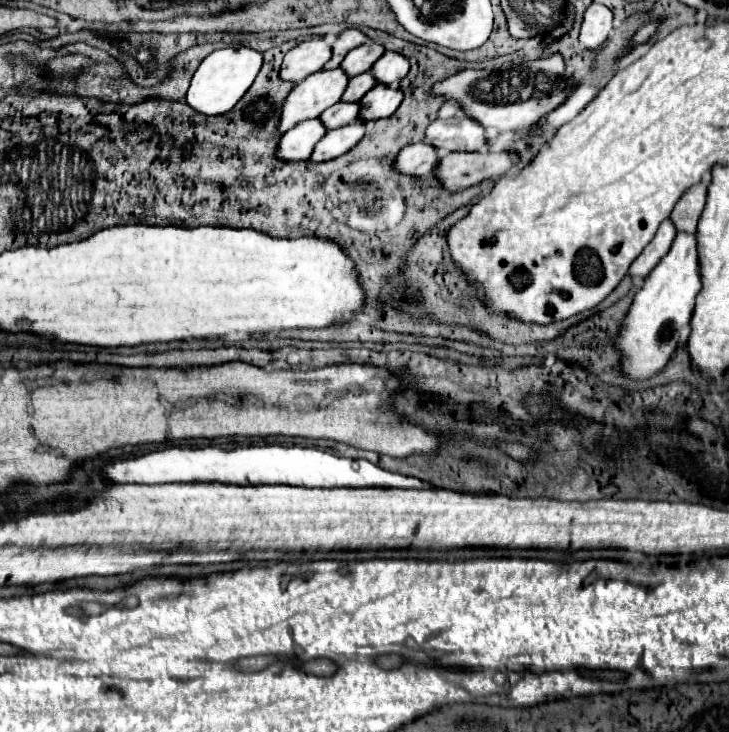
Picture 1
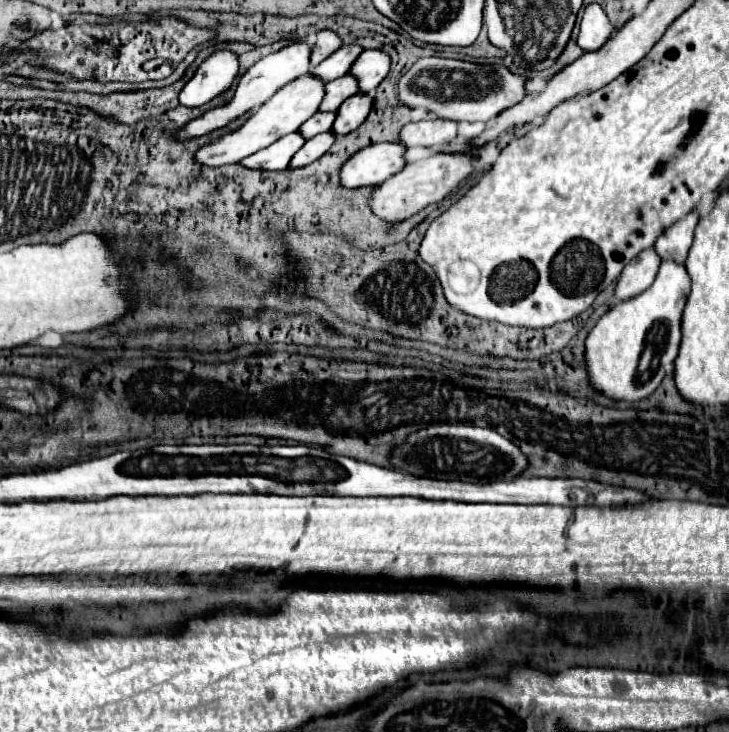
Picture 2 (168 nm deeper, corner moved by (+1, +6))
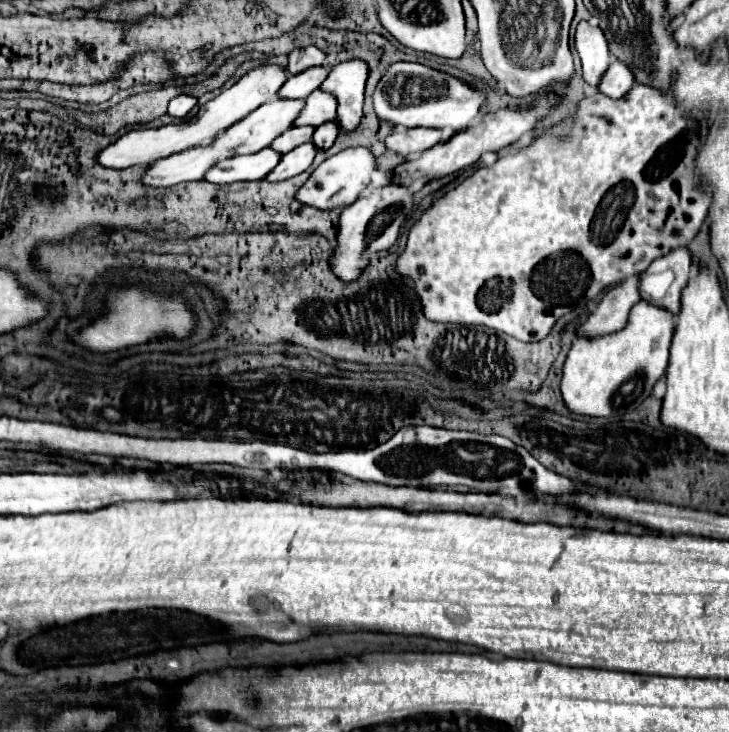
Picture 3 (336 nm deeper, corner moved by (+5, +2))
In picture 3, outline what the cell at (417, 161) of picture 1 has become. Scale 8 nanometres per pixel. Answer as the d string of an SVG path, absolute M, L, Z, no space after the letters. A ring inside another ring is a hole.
M366 147L344 149L338 155L326 159L320 167L316 167L314 173L310 175L310 179L298 189L294 199L302 205L310 205L316 209L328 209L328 211L344 209L362 193L362 189L366 189L374 167L376 167L376 159Z

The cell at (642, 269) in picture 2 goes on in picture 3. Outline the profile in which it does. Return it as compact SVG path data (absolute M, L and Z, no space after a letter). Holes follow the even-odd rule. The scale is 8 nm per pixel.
M630 277L622 281L620 285L612 287L602 301L596 305L596 309L588 315L588 319L578 325L576 337L598 337L608 335L614 331L620 331L628 323L630 309L640 301L638 293L638 279Z

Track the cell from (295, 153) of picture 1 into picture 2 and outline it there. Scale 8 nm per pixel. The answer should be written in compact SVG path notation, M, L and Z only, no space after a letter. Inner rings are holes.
M294 131L294 133L274 141L274 145L260 149L258 153L242 159L242 165L250 167L250 169L264 169L264 171L286 169L294 157L294 153L304 145L304 141L306 139L302 137L302 133Z

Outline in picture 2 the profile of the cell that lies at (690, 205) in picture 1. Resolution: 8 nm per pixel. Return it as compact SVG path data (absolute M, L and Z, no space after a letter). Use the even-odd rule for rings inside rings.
M698 209L682 217L682 221L676 221L674 225L670 225L670 229L666 229L666 233L662 233L662 237L658 237L656 241L658 255L662 259L676 259L682 263L692 245L696 223L698 223Z

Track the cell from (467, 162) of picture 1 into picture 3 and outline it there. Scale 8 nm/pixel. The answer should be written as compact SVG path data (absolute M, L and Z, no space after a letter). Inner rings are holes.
M384 185L366 197L358 197L348 205L338 219L338 233L334 253L330 253L330 267L340 281L356 281L362 269L370 263L370 251L390 249L398 237L402 217L412 211L412 193L402 185Z

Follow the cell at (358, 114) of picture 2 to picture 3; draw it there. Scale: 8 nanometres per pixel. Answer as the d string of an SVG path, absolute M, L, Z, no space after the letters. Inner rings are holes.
M326 123L326 125L320 125L314 129L314 137L312 137L312 143L316 149L330 149L334 139L338 137L338 125L336 123Z

